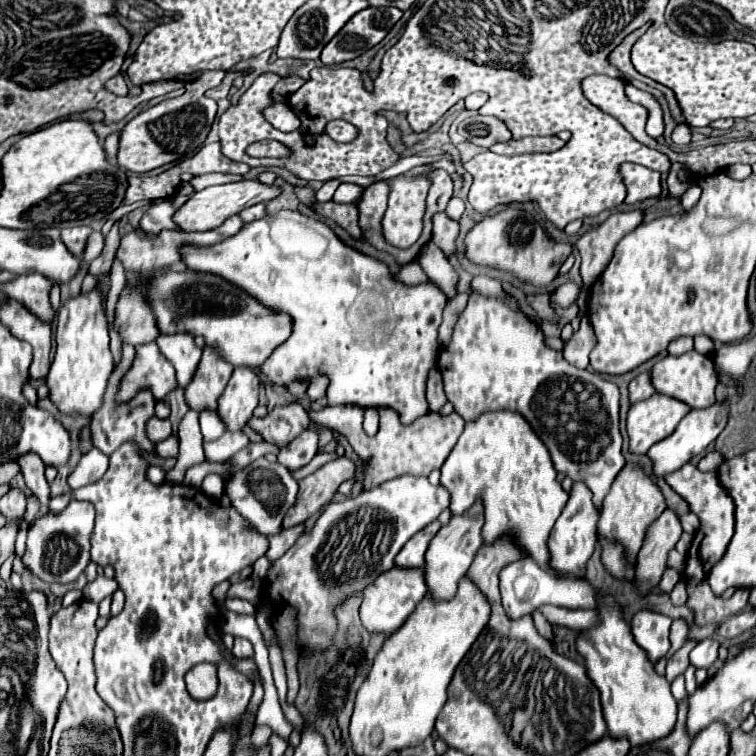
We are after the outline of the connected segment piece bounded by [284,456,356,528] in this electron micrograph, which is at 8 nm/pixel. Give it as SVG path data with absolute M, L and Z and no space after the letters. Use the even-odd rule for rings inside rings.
M336 458L324 466L320 466L312 476L306 476L298 482L300 490L296 496L294 506L286 512L286 528L298 526L306 522L312 514L316 514L322 506L326 506L332 496L336 494L338 486L352 478L356 472L356 466L346 458Z

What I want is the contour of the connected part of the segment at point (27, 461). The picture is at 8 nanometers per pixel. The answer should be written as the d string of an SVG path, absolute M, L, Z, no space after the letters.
M22 456L22 460L18 460L26 486L38 496L42 506L48 506L50 502L50 484L44 478L44 464L42 460L38 460L38 456Z

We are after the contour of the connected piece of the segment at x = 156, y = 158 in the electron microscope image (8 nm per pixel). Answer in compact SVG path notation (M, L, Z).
M206 72L202 78L194 82L186 82L186 92L178 98L164 100L146 112L132 118L122 134L120 134L120 148L118 148L118 164L124 170L144 174L154 168L160 168L170 162L178 162L184 158L190 158L198 152L198 148L204 144L210 126L216 116L216 102L212 98L206 98L204 92L208 88L214 88L222 82L224 72Z

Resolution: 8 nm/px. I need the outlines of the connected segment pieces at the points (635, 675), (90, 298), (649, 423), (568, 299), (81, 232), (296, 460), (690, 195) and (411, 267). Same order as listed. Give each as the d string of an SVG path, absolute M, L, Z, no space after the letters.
M600 594L598 614L602 616L598 628L582 634L576 648L586 660L590 680L600 690L608 734L614 738L626 736L632 746L666 738L674 730L678 714L678 702L670 692L670 682L654 670L654 664L642 648L632 642L630 624L624 620L620 606L610 596Z
M94 286L90 292L80 292L78 296L62 304L62 308L58 310L56 326L58 348L46 380L50 386L50 398L62 414L92 416L94 408L102 404L106 380L114 370L114 360L108 342L108 322L102 308L100 286Z
M654 394L648 400L632 404L628 412L628 436L630 450L634 454L646 454L648 448L666 436L670 436L678 422L688 414L690 406L664 394Z
M566 282L566 284L562 284L562 286L552 294L552 302L556 302L556 304L562 306L562 308L568 308L570 304L574 304L574 302L580 298L580 292L582 292L582 286L580 286L580 284Z
M82 226L82 228L62 228L60 230L60 238L62 238L64 246L76 258L82 256L82 246L86 244L86 236L90 236L90 230L92 230L90 226Z
M306 428L298 438L294 438L286 448L280 450L278 462L288 470L298 470L306 466L318 450L318 430Z
M690 186L684 194L682 194L682 198L680 198L680 202L682 202L682 206L684 206L684 210L690 210L696 202L698 202L698 198L700 198L700 186Z
M414 260L414 262L410 262L410 264L406 264L406 266L402 266L402 270L394 276L398 282L402 282L402 284L420 284L420 282L426 282L426 274L424 274L424 270L422 270L422 266Z

